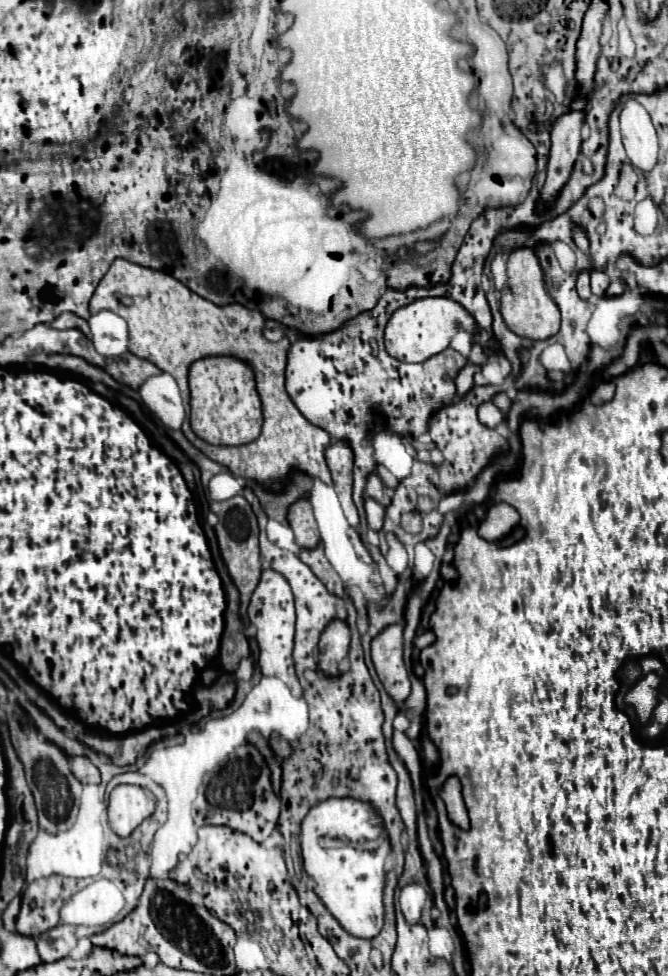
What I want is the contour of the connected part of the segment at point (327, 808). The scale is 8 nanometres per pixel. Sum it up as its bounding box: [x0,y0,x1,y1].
[301,798,391,938]

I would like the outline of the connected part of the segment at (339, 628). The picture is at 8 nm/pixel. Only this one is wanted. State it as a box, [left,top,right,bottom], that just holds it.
[319,618,349,676]

